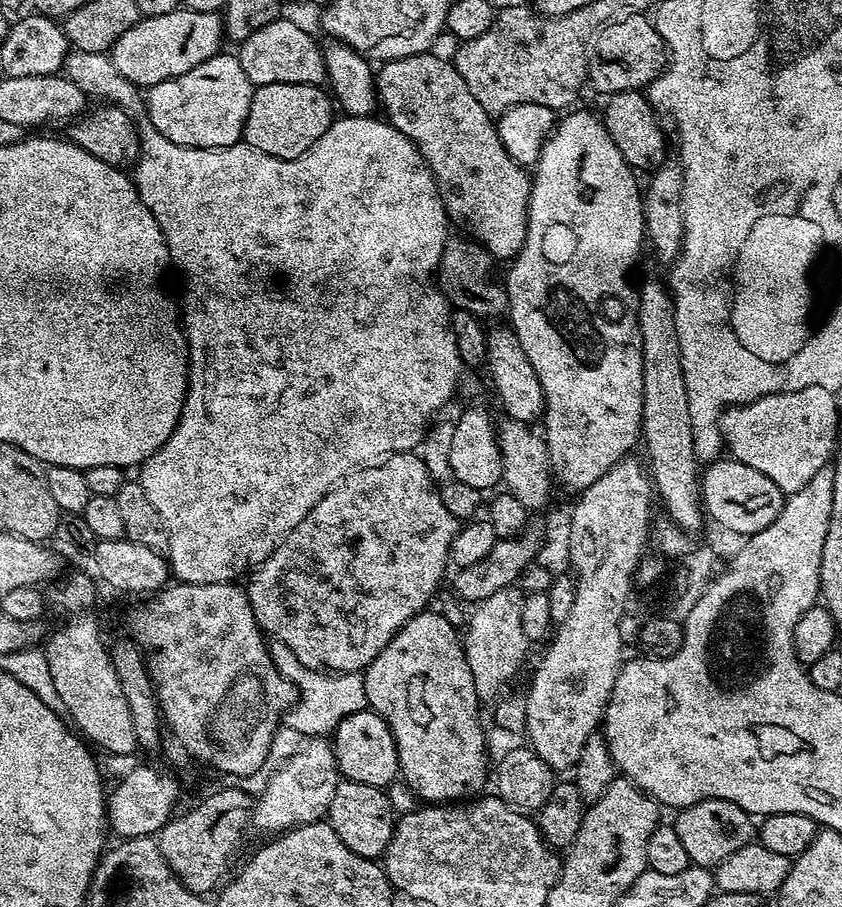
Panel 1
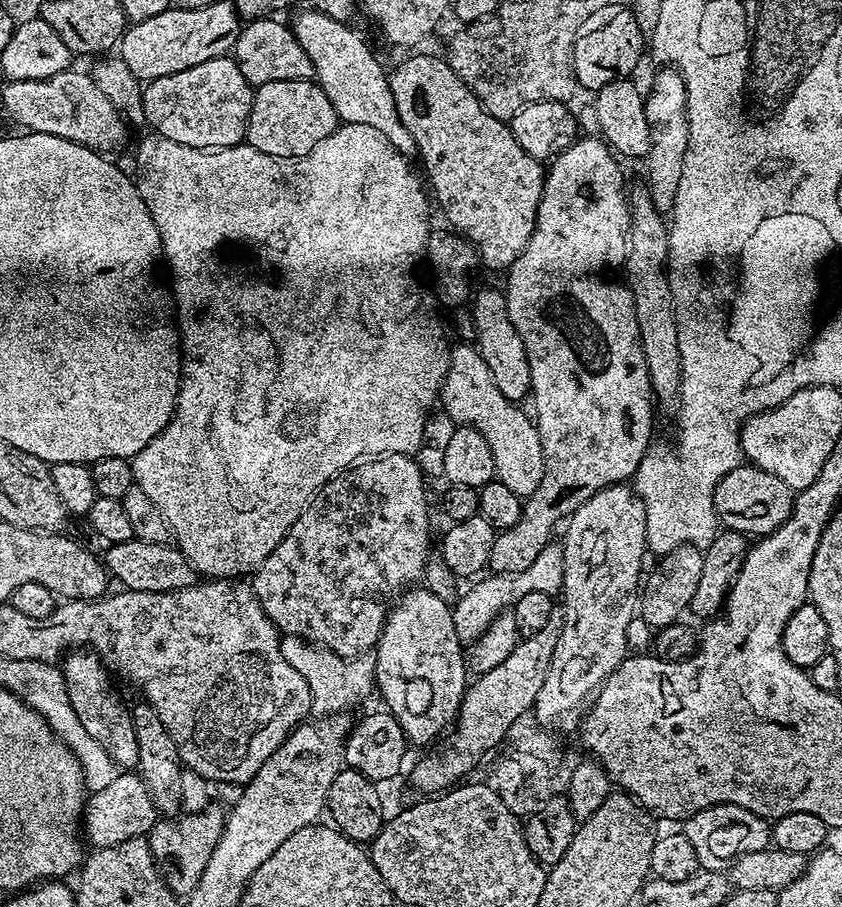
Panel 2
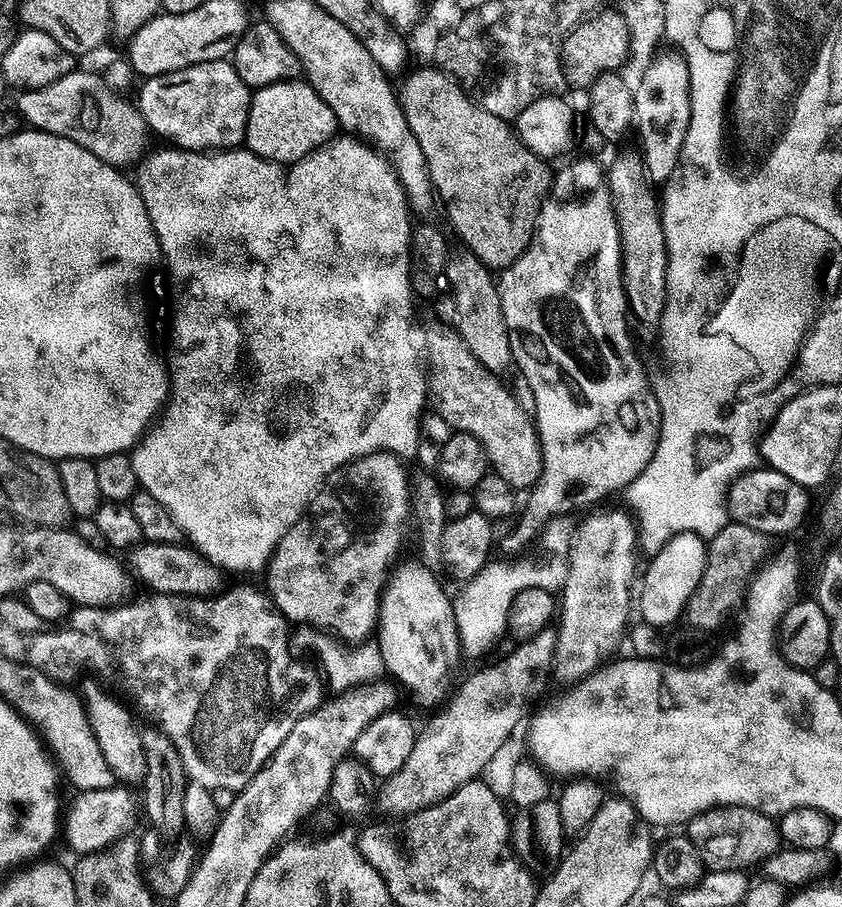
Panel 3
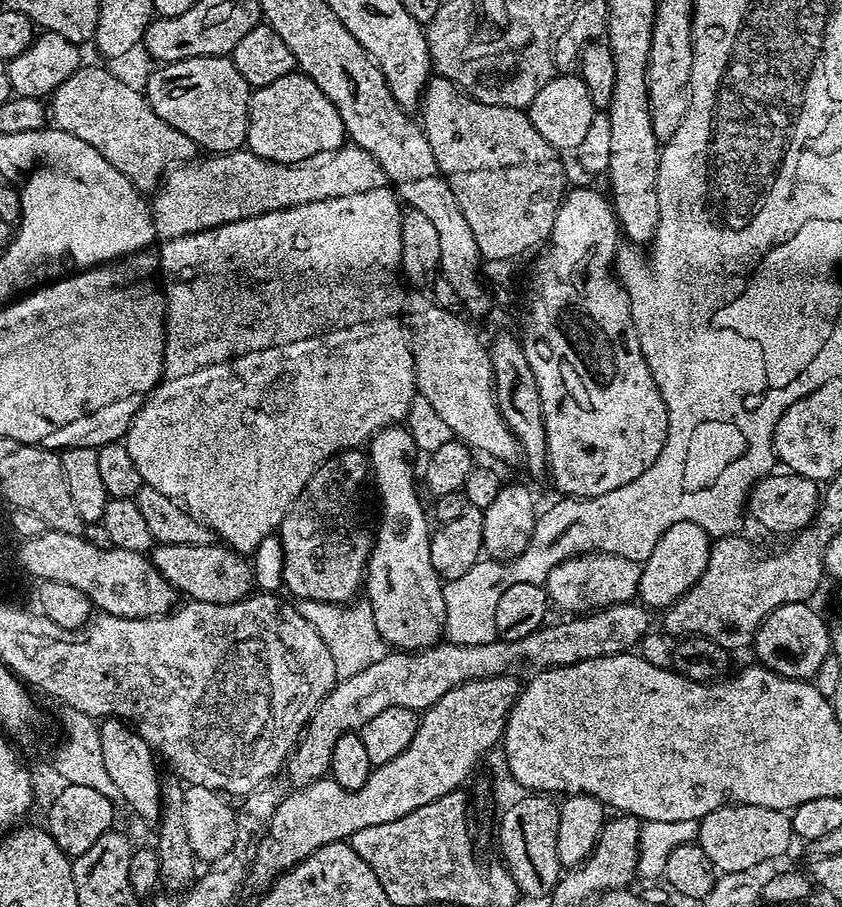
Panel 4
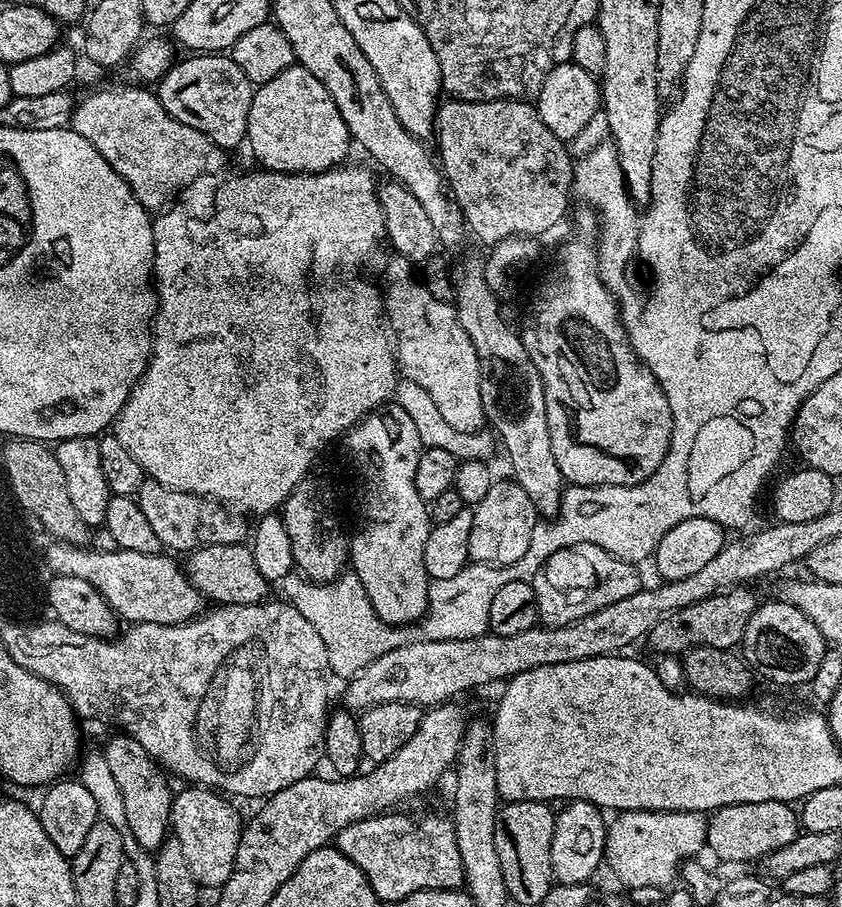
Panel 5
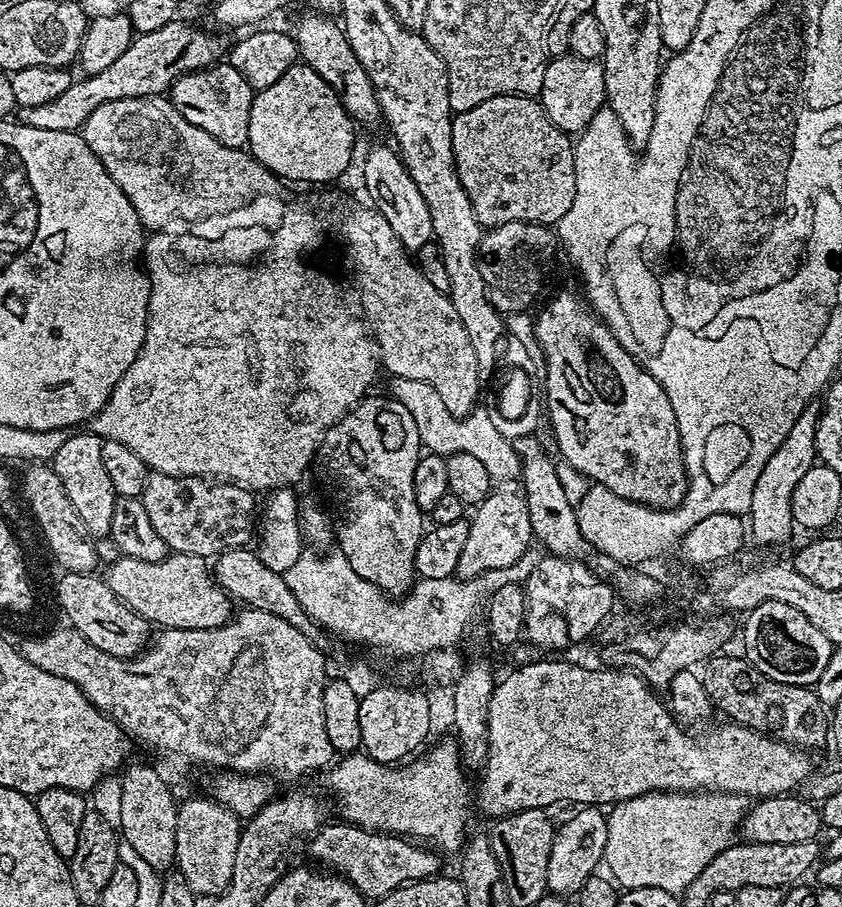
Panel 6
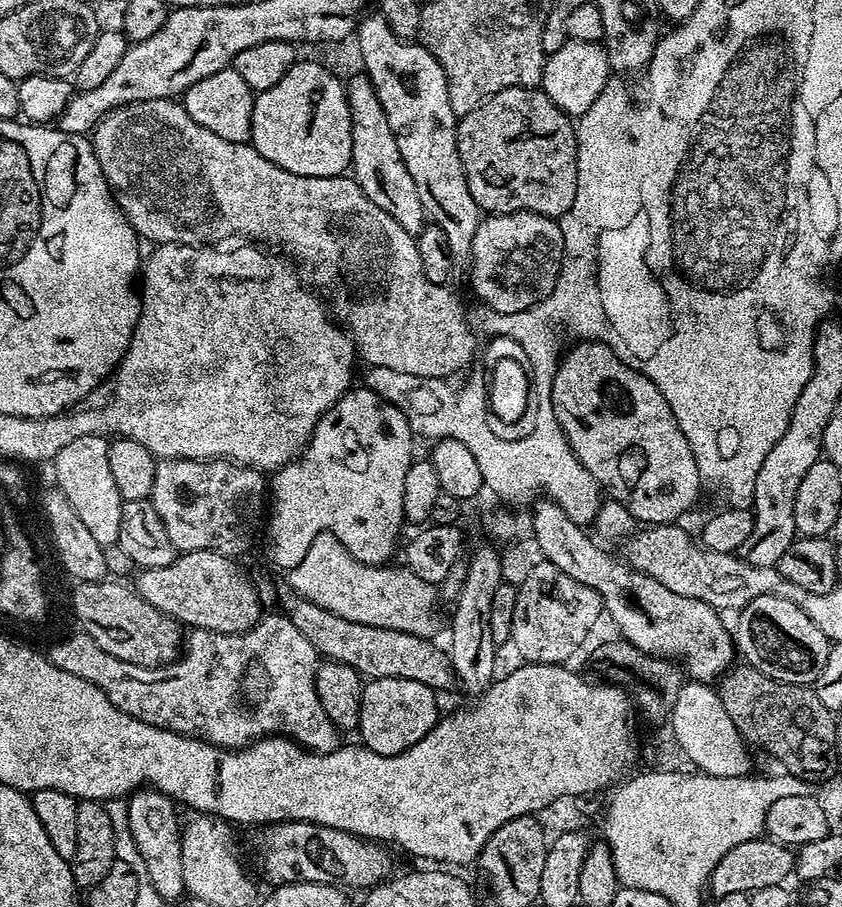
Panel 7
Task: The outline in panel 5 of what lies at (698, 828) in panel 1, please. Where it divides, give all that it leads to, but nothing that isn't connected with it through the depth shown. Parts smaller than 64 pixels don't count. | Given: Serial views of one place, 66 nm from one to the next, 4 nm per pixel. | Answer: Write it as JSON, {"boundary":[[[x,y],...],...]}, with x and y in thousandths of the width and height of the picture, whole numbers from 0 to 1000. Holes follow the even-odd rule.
{"boundary":[[[930,882],[868,886],[849,892],[840,905],[840,938],[846,938],[853,947],[865,953],[874,953],[878,948],[895,948],[900,944],[910,946],[919,937],[938,933],[938,928],[943,928],[943,924],[952,916],[947,892]]]}

